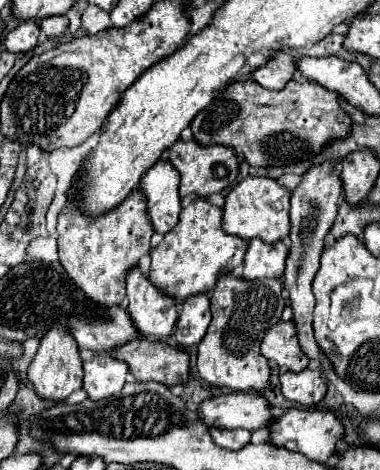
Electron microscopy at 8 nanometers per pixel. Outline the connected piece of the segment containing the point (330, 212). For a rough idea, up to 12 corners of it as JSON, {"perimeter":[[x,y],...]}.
{"perimeter":[[337,161],[309,167],[291,195],[285,289],[299,345],[325,355],[313,335],[325,235],[343,193]]}

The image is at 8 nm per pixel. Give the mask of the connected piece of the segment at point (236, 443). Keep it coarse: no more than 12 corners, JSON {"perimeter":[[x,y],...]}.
{"perimeter":[[209,429],[217,447],[243,449],[251,441],[247,429]]}

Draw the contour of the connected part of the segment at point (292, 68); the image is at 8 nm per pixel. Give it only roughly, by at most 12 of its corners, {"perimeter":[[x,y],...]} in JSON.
{"perimeter":[[279,51],[251,73],[265,89],[283,89],[297,61]]}

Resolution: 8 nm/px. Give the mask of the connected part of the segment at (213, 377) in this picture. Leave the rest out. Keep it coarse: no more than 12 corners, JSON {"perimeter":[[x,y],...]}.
{"perimeter":[[223,275],[197,371],[261,393],[259,345],[281,321],[281,281]]}

